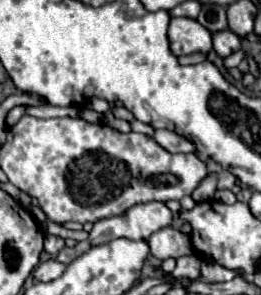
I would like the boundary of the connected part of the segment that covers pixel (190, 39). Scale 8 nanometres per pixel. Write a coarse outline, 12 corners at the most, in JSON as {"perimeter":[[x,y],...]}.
{"perimeter":[[173,17],[171,51],[209,53],[211,33],[195,19]]}

